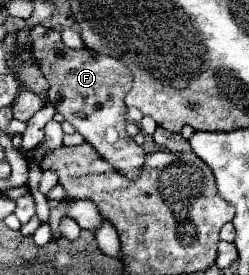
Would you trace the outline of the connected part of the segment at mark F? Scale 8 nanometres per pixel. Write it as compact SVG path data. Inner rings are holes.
M35 25L27 31L29 51L33 53L41 73L49 83L47 99L49 103L69 121L87 143L91 143L103 159L115 165L117 171L135 179L143 165L145 149L139 147L125 131L127 125L127 107L125 95L131 91L133 73L119 59L81 47L69 49L61 43L59 31L45 25Z

